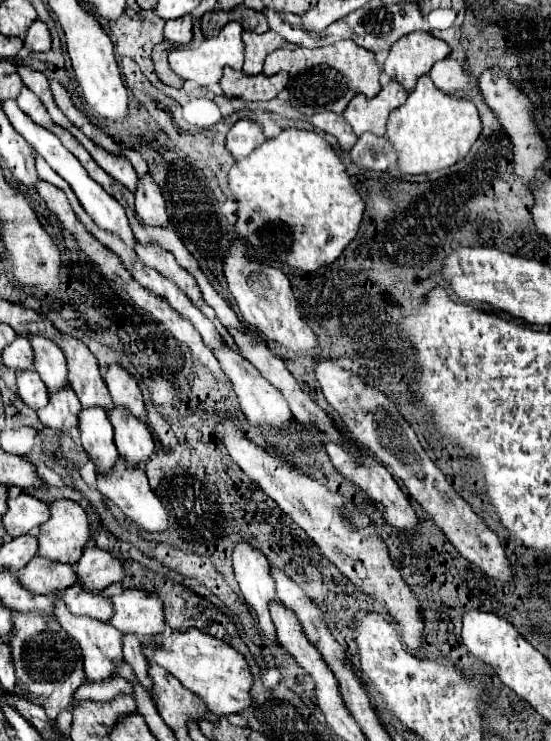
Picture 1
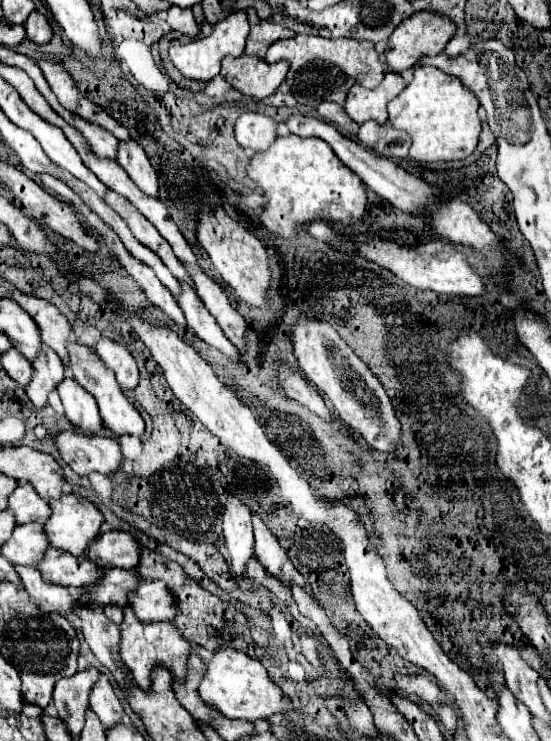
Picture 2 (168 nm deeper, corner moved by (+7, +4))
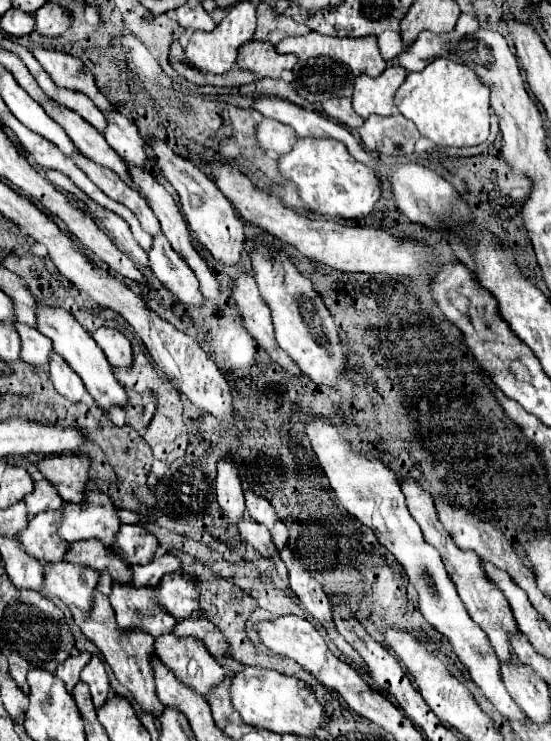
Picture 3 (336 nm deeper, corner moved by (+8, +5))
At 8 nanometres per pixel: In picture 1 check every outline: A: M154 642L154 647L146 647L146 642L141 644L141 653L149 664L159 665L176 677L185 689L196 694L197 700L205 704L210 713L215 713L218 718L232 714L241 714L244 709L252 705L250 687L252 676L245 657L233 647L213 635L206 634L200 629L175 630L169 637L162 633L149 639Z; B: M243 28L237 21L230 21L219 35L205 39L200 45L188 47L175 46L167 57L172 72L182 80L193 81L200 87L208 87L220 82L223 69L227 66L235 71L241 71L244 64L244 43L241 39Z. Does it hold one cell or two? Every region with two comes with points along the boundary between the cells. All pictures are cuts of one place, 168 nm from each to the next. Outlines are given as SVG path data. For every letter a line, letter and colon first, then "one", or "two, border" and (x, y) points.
A: one
B: one

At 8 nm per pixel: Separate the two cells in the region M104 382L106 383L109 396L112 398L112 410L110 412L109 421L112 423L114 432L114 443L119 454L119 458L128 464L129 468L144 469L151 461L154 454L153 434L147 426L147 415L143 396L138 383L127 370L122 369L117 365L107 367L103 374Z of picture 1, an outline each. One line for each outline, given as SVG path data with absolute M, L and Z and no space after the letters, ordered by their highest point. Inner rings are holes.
M117 365L107 367L103 374L109 396L112 398L113 406L126 409L136 420L147 424L147 415L143 396L138 383L127 370Z
M112 406L109 421L112 423L119 458L129 468L144 469L144 465L147 466L155 455L150 428L132 417L128 410L117 406Z

